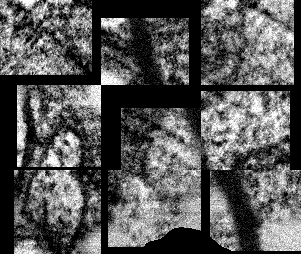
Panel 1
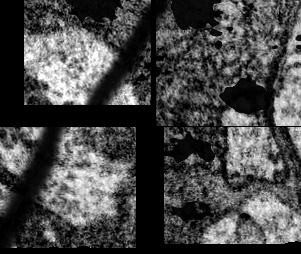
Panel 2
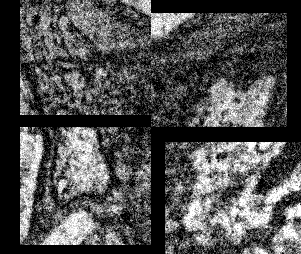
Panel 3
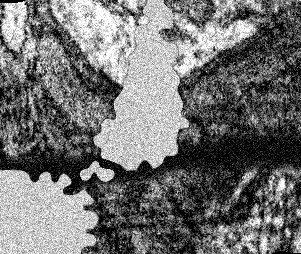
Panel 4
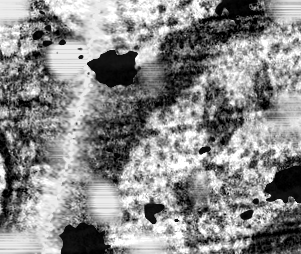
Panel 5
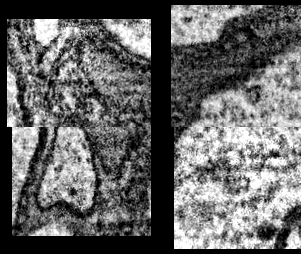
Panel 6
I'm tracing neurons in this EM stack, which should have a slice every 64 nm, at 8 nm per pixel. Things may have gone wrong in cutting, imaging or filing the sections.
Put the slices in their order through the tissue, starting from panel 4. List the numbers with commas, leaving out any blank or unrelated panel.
4, 3, 2, 6, 5, 1

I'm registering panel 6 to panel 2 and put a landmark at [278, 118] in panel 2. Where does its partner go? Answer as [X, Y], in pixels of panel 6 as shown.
[34, 129]

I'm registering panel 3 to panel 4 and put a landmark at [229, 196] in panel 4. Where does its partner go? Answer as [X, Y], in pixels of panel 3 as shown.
[258, 209]

